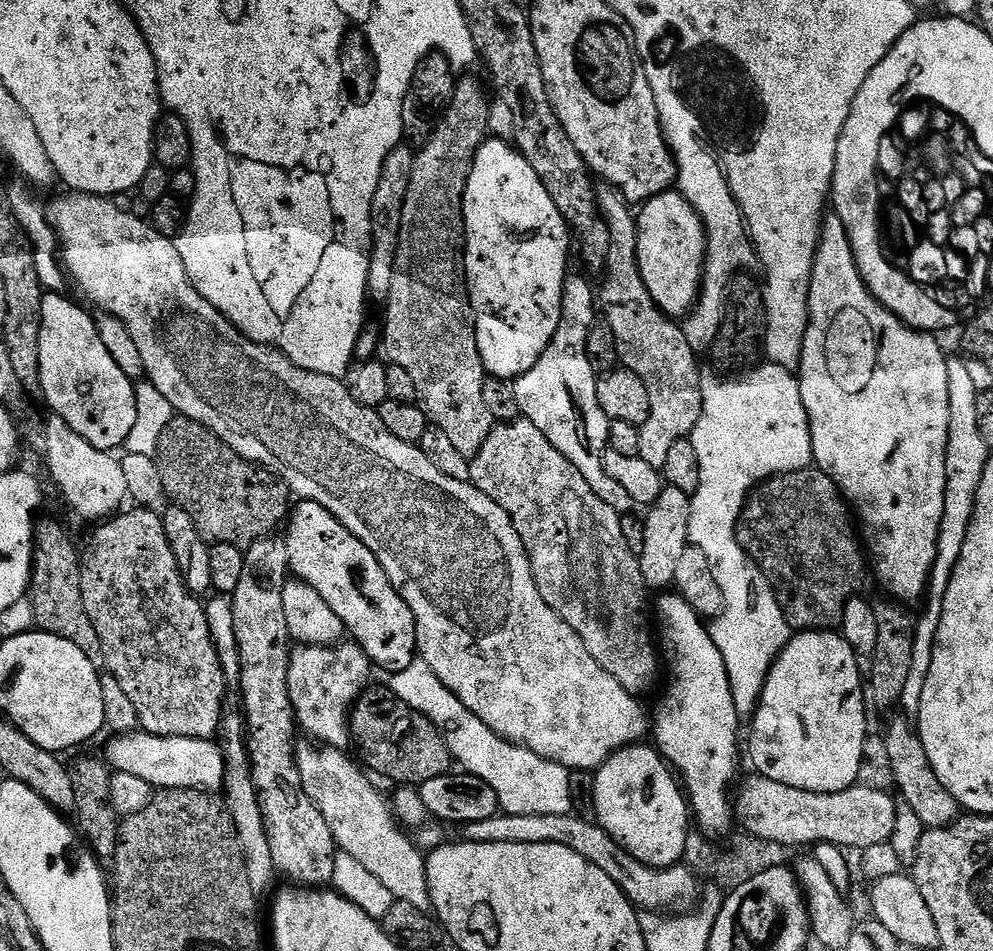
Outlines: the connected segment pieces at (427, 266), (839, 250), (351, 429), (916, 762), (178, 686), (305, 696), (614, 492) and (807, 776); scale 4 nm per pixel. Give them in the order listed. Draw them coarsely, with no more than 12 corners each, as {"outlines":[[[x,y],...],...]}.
{"outlines":[[[457,83],[416,152],[382,356],[469,458],[494,421],[462,268],[490,119]],[[825,215],[798,365],[876,580],[925,599],[949,357]],[[84,192],[67,279],[147,383],[378,558],[419,659],[592,772],[641,701],[546,606],[506,510],[343,379],[247,340]],[[896,716],[884,752],[899,799],[925,829],[961,815],[919,731]],[[159,511],[103,521],[82,602],[150,736],[212,740],[224,677]],[[355,642],[293,647],[299,731],[347,749],[372,661]],[[580,276],[562,290],[558,330],[512,389],[523,419],[628,514],[604,469],[608,415],[586,338],[598,296]],[[839,631],[793,635],[748,752],[807,792],[853,787],[866,684]]]}

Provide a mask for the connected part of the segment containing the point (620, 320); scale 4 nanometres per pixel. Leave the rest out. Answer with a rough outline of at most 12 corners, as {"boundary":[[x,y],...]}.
{"boundary":[[598,199],[613,249],[602,316],[646,382],[640,456],[664,470],[702,414],[702,369],[636,265],[637,217]]}

